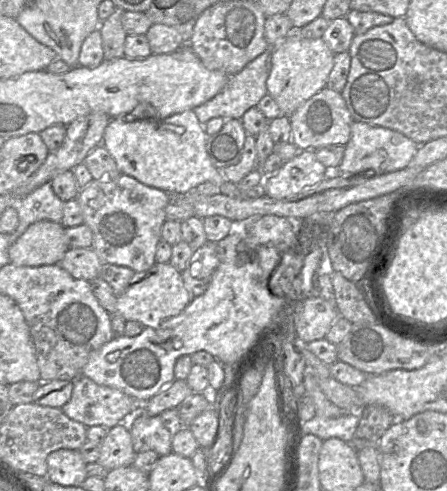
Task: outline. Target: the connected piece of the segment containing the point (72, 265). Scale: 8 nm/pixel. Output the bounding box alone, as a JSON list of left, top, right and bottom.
[56,248,103,281]

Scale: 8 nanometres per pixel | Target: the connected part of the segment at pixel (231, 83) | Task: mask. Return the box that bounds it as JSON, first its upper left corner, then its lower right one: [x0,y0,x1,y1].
[193,48,271,126]

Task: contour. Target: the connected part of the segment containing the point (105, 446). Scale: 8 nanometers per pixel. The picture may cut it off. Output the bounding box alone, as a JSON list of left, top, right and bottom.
[97,422,135,470]

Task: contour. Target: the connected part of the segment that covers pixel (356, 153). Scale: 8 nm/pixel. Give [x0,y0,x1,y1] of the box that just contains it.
[334,121,423,176]

